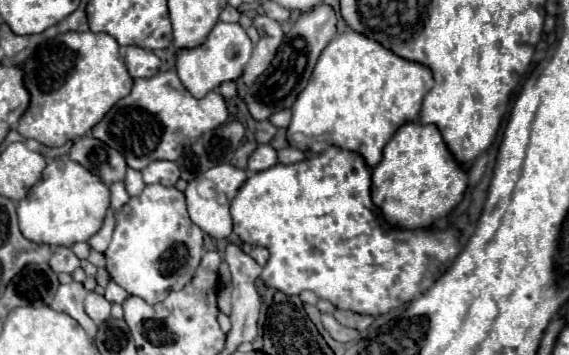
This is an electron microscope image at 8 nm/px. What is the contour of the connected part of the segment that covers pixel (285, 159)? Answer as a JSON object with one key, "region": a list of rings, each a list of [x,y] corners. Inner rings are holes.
{"region":[[[284,148],[284,150],[278,150],[278,162],[280,164],[298,164],[302,162],[306,156],[304,152],[296,150],[296,148]]]}

